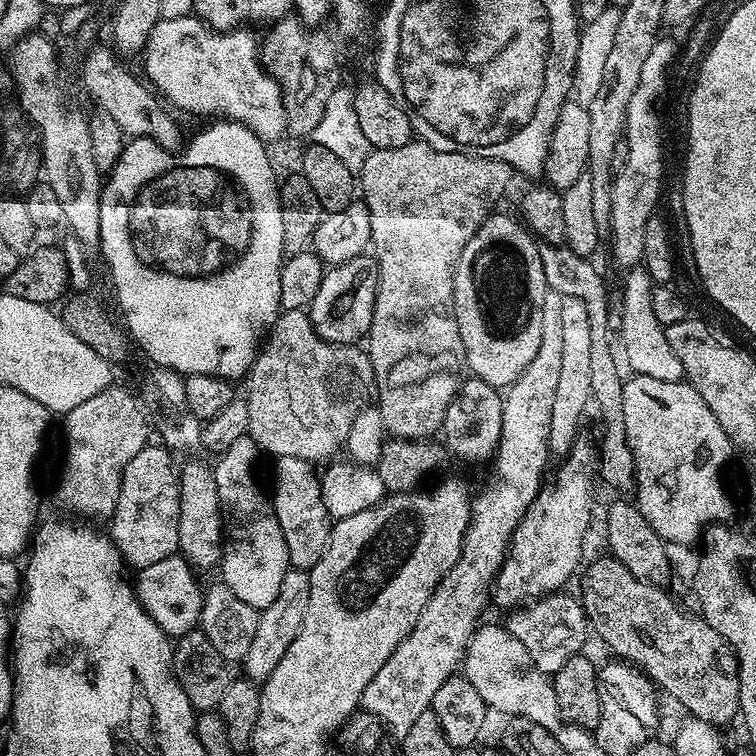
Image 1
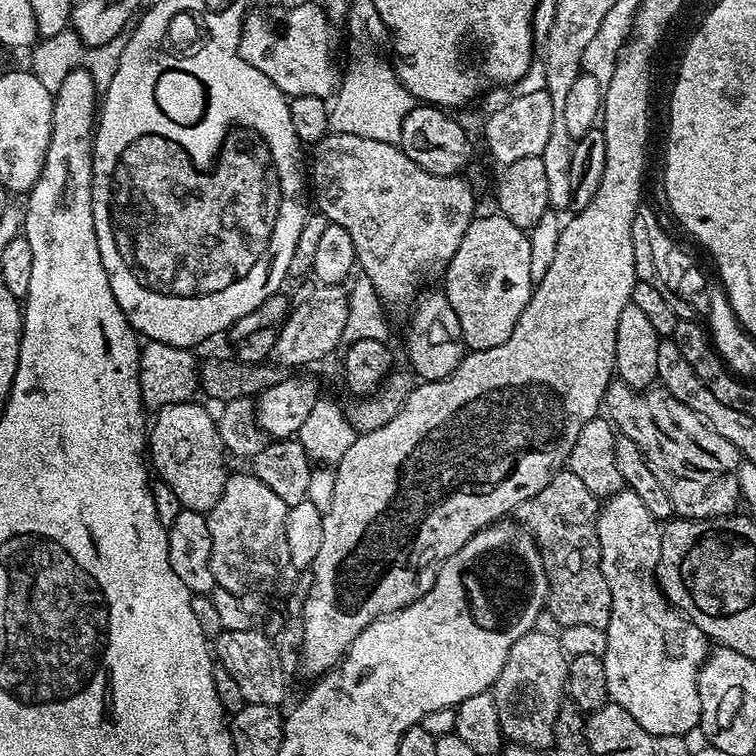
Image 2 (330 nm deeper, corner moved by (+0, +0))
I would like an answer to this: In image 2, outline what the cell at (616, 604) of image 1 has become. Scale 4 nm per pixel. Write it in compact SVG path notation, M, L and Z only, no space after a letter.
M561 470L541 492L534 494L534 498L521 504L518 509L519 523L532 533L532 539L544 559L544 569L548 575L547 615L552 615L561 629L592 626L604 630L608 627L612 599L610 586L600 565L596 525L601 507L601 501L586 490L578 474Z

